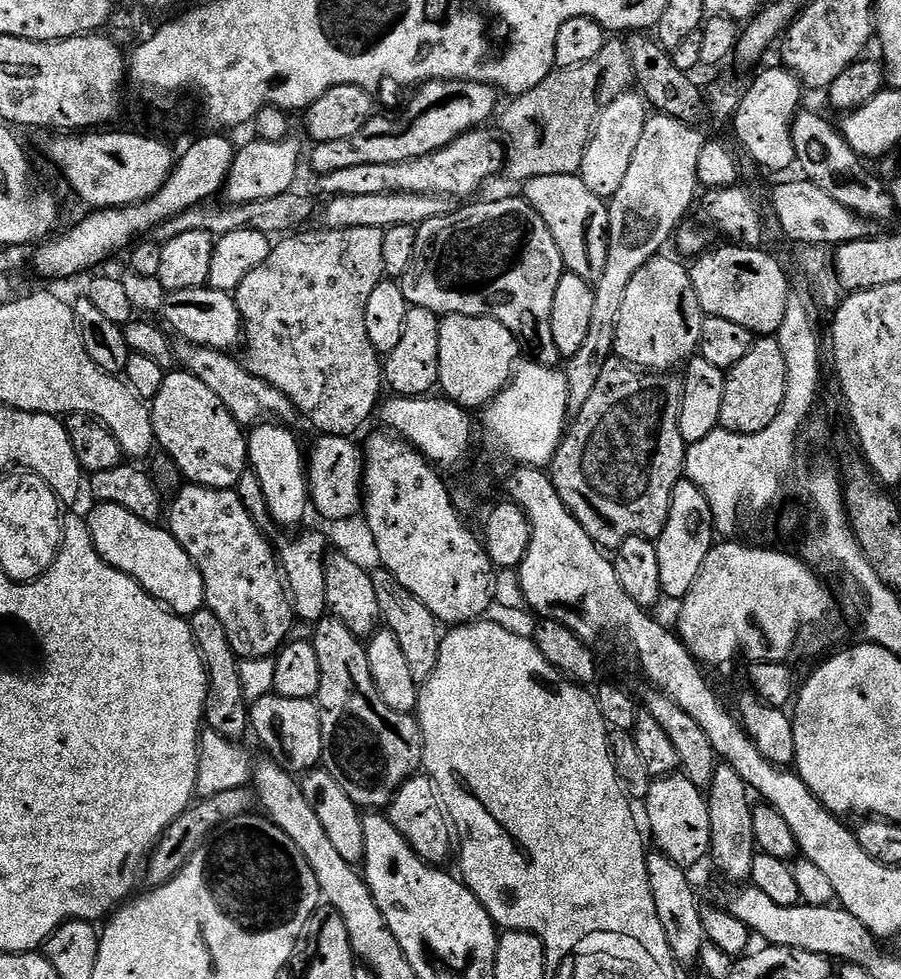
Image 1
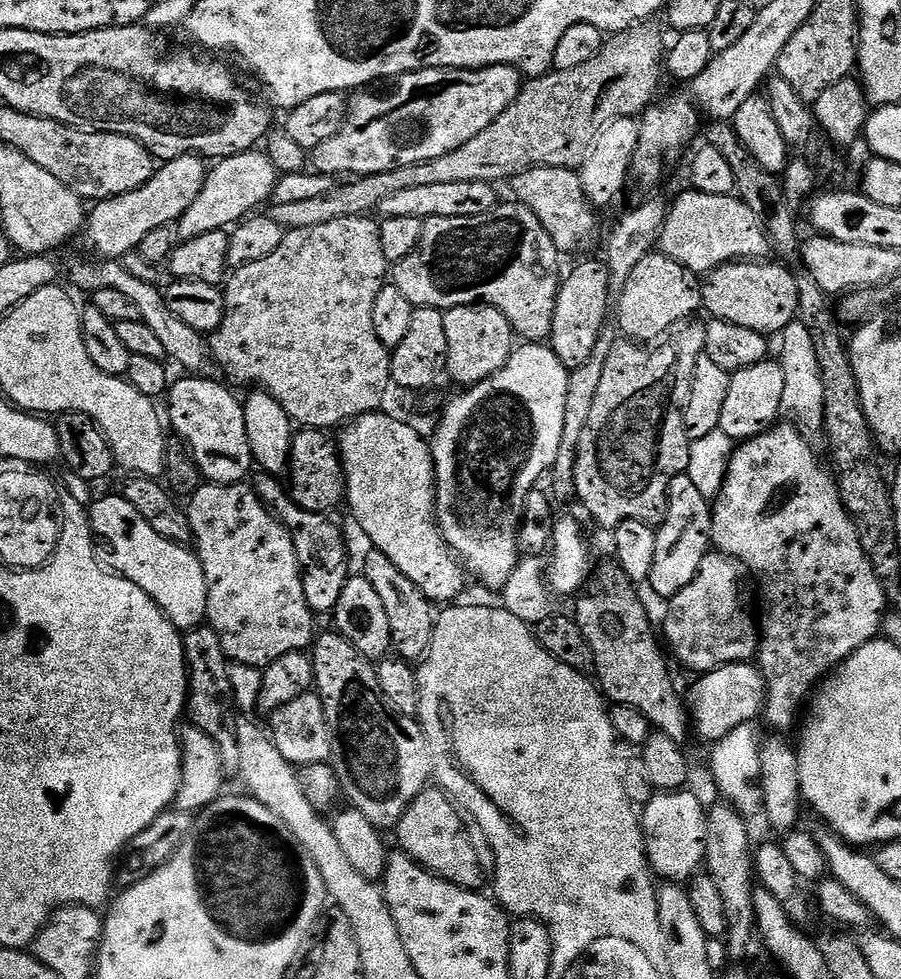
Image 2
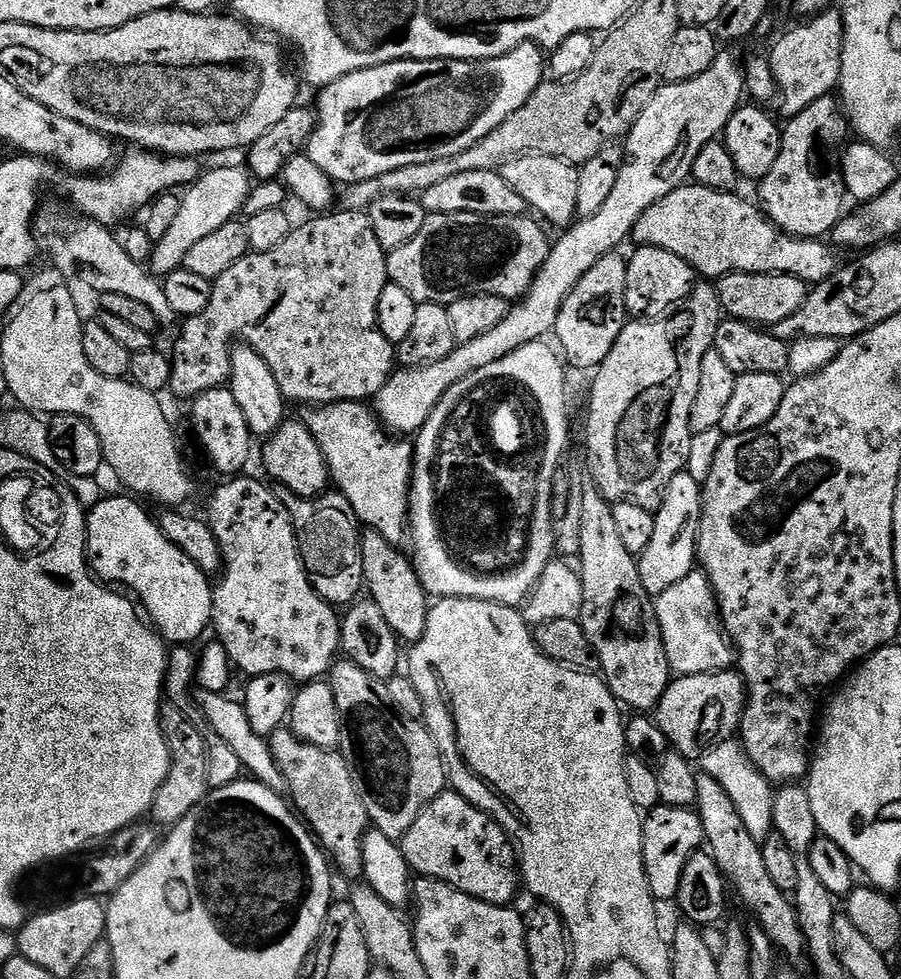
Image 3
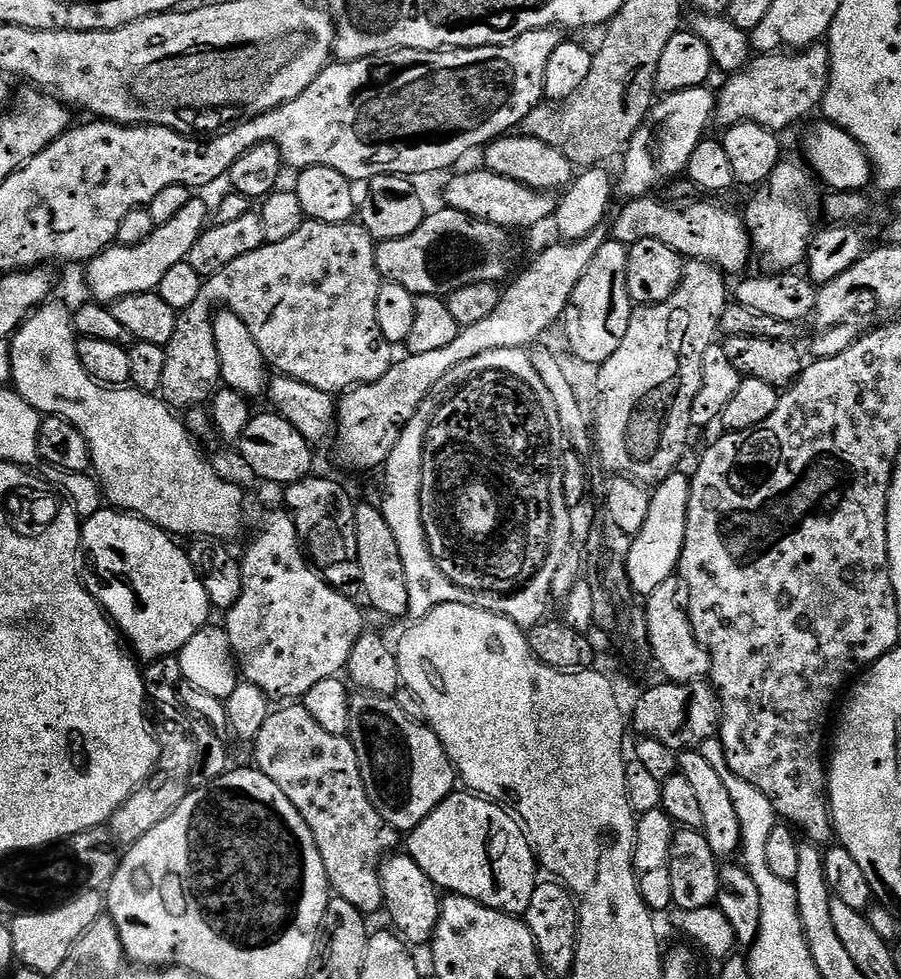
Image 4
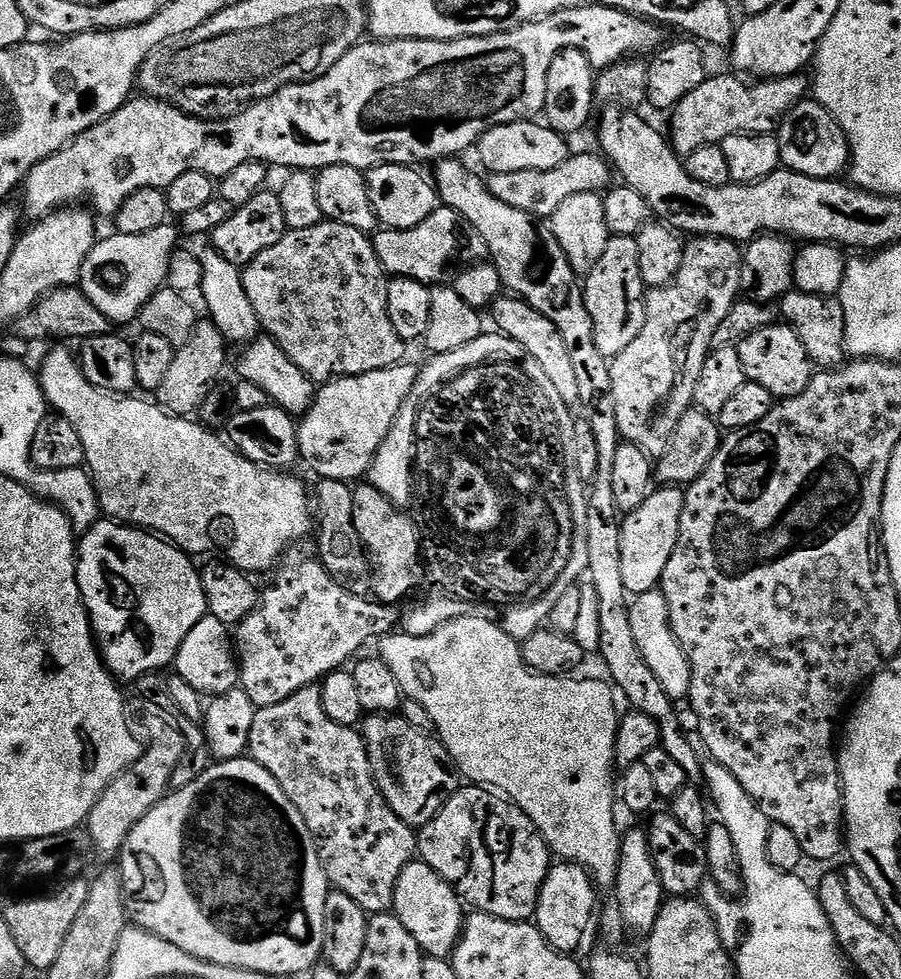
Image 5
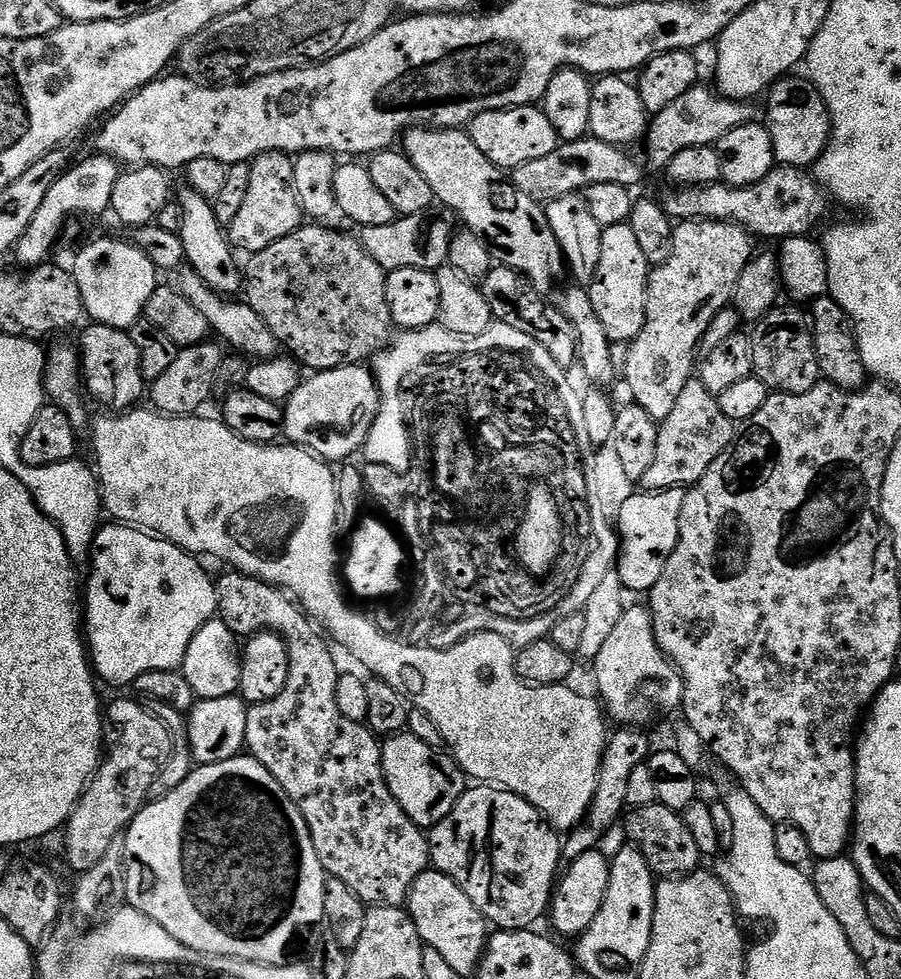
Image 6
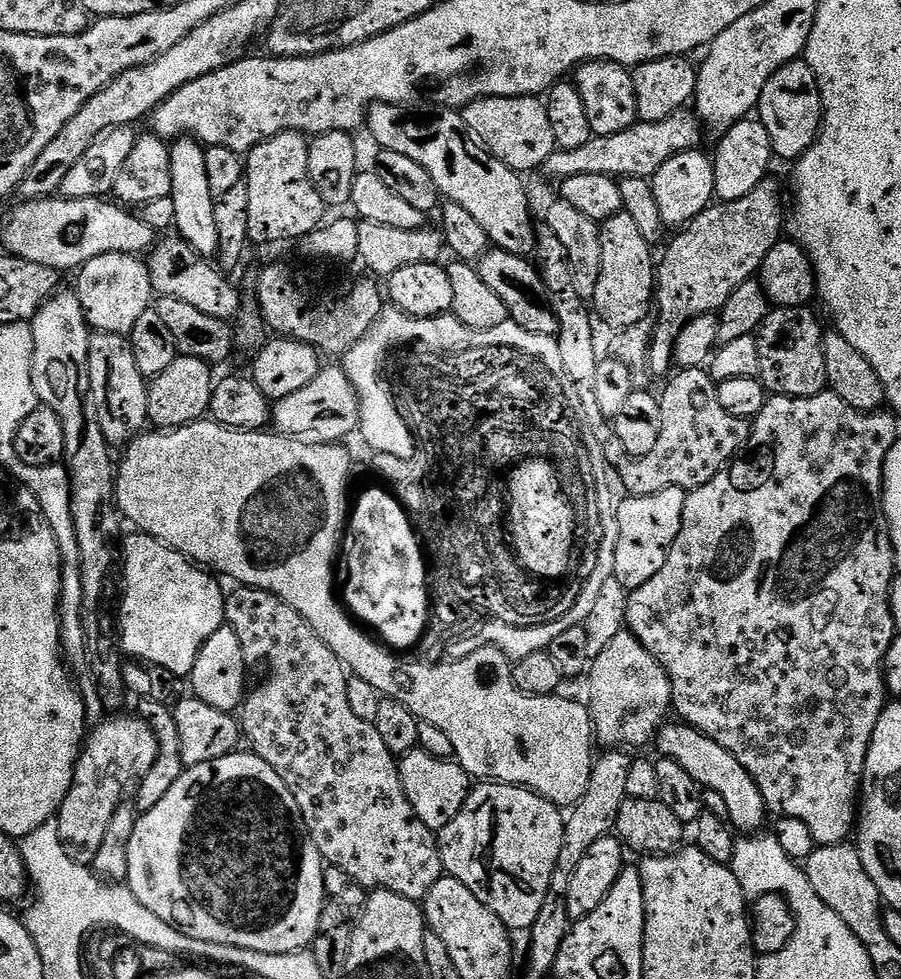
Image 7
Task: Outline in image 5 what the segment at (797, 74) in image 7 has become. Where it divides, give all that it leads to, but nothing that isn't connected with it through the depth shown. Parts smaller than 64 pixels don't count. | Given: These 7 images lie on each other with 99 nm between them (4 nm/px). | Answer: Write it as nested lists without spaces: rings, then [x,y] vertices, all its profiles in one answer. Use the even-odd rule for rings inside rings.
[[[805,98],[798,102],[784,116],[778,129],[780,142],[780,162],[783,167],[810,178],[834,180],[841,175],[840,171],[850,164],[848,139],[838,126],[836,119],[814,98]]]

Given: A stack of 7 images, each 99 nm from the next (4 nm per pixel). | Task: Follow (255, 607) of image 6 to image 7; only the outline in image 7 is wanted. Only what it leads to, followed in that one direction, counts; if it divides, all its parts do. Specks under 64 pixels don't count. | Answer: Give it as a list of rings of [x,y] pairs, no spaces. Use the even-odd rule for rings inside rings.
[[[243,586],[233,589],[224,602],[225,621],[238,634],[245,665],[264,664],[264,681],[245,695],[238,712],[247,747],[286,782],[286,790],[298,802],[304,829],[325,862],[345,872],[365,890],[385,888],[402,894],[402,898],[423,901],[430,886],[445,875],[438,836],[414,814],[414,806],[410,806],[402,790],[397,757],[386,750],[373,724],[362,722],[346,702],[349,673],[294,606],[266,590]]]

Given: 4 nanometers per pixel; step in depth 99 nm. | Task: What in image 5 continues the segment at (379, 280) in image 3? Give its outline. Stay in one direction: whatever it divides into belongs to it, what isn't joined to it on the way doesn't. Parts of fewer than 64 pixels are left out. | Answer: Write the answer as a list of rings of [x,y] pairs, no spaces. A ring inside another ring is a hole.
[[[321,222],[310,226],[306,230],[285,231],[284,237],[270,250],[262,250],[262,254],[256,255],[248,265],[243,267],[241,276],[246,294],[250,297],[258,298],[259,309],[261,311],[268,310],[269,314],[276,320],[274,338],[279,342],[280,348],[313,382],[327,382],[338,376],[357,376],[374,370],[392,368],[395,364],[399,364],[405,359],[404,348],[406,348],[406,342],[396,333],[388,317],[389,277],[380,265],[380,259],[374,250],[369,233],[354,230],[354,226],[333,224],[331,222]],[[210,320],[199,321],[191,339],[177,349],[173,365],[166,373],[158,393],[160,407],[181,418],[196,414],[203,399],[221,379],[226,362],[225,347],[225,338],[217,331],[215,324]]]

